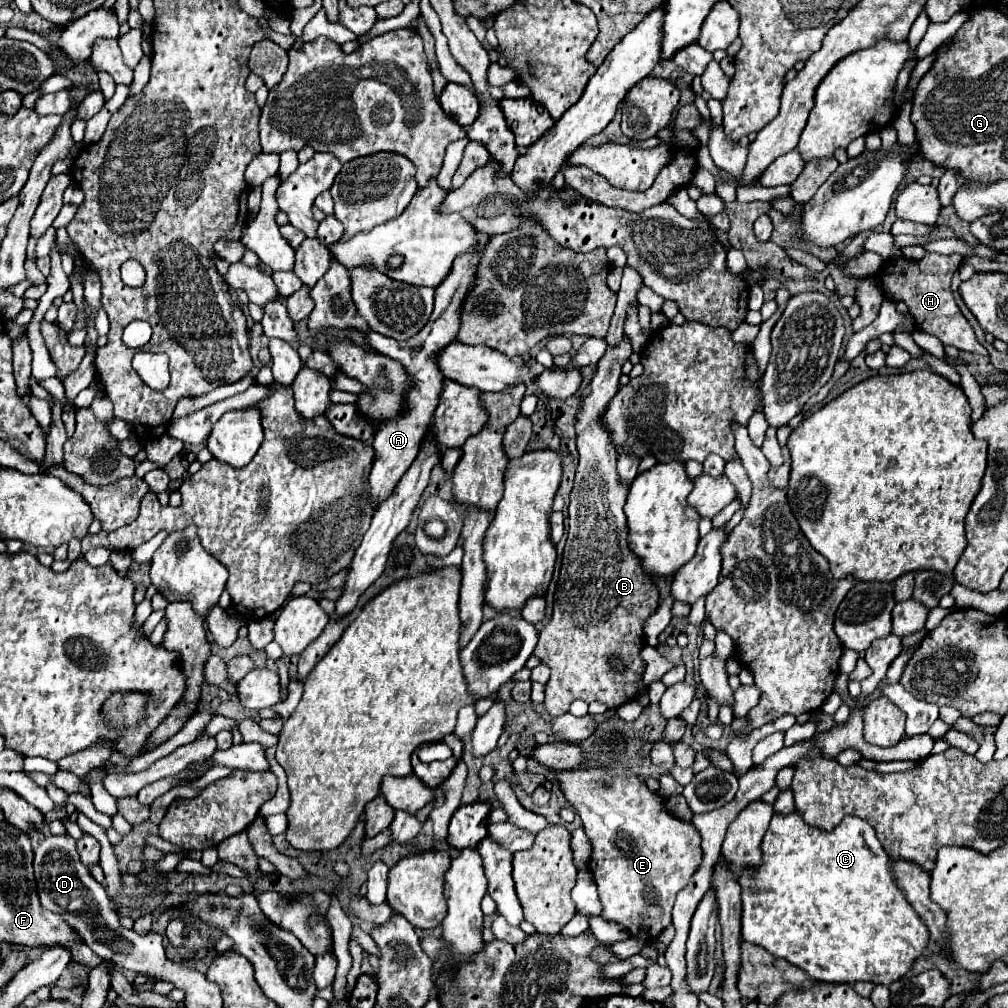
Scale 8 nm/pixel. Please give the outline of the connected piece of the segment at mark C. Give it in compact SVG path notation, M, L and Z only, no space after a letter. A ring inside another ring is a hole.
M797 812L787 814L787 816L775 814L769 830L765 834L765 840L761 844L761 850L763 850L763 864L757 868L757 872L753 870L753 874L743 874L739 880L739 884L743 888L741 898L743 898L743 940L745 942L751 942L755 946L763 946L767 952L771 952L777 958L785 958L793 966L803 968L817 982L855 984L855 982L863 980L863 982L889 986L891 982L897 982L899 978L903 978L913 968L915 960L919 960L925 954L927 944L929 944L929 930L927 930L925 922L921 920L921 916L909 906L905 894L901 894L901 890L893 878L893 872L891 872L889 856L883 850L881 842L877 840L875 830L873 830L873 826L869 826L869 822L855 818L855 816L847 816L847 818L843 818L843 822L833 832L823 832L819 828L805 824L805 820Z

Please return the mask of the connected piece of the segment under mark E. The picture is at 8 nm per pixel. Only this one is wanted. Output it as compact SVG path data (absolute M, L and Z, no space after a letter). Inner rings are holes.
M601 766L579 772L559 772L557 780L567 802L581 816L585 834L591 840L593 852L589 870L603 904L603 918L627 926L627 930L635 938L653 940L665 926L671 924L671 908L675 896L679 890L685 888L685 884L701 864L701 836L697 828L663 810L663 800L649 792L645 782L639 780L639 776L633 772L613 774L609 766Z

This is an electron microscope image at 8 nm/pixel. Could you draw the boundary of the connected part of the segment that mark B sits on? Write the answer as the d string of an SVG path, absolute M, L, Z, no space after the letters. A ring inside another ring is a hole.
M625 338L619 346L603 354L589 384L591 394L581 402L581 412L575 420L579 466L571 490L569 534L555 590L553 616L539 632L539 642L533 650L551 668L543 702L551 716L569 712L571 702L577 698L585 702L599 700L609 708L619 708L647 690L643 682L645 662L641 658L645 646L643 622L659 606L659 588L629 548L629 528L623 512L629 486L619 480L617 450L601 418L605 406L609 406L613 394L619 390L621 368L631 352L631 344ZM609 656L619 656L625 670L613 670Z

